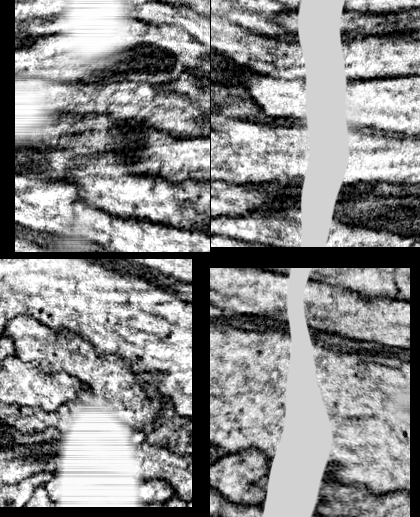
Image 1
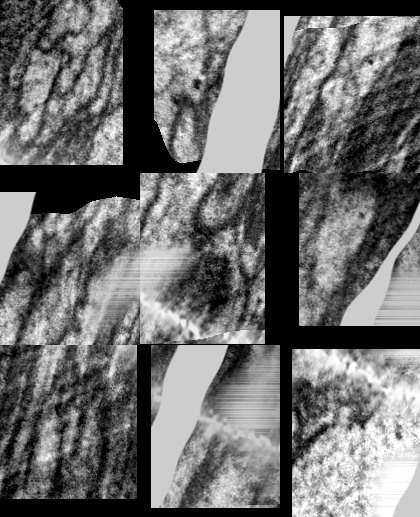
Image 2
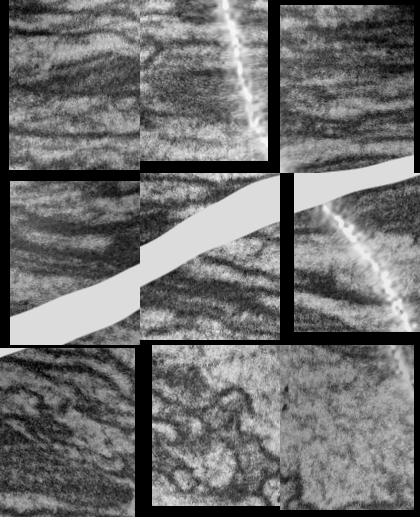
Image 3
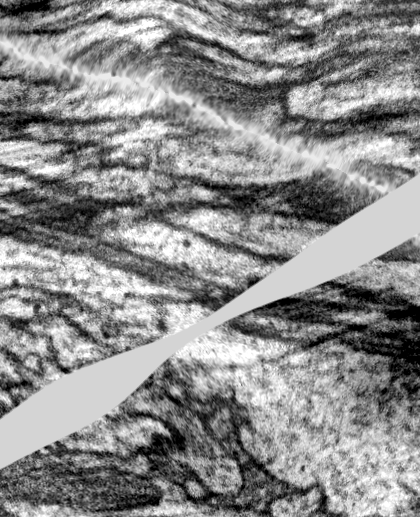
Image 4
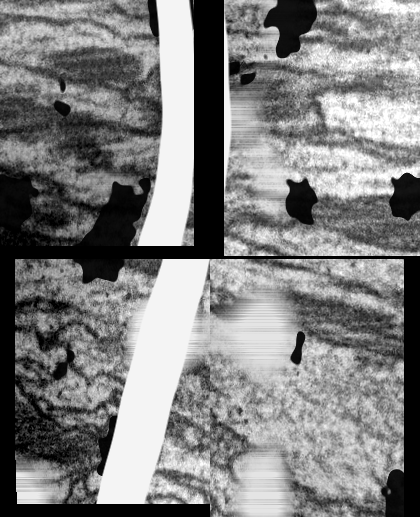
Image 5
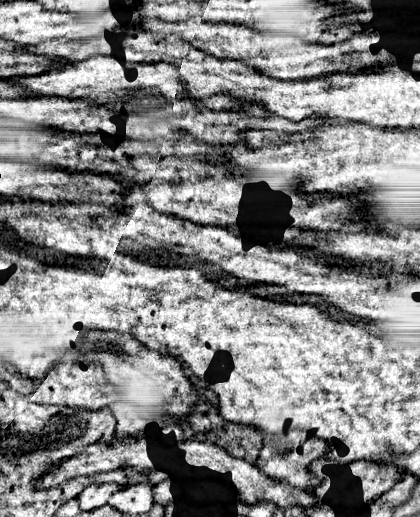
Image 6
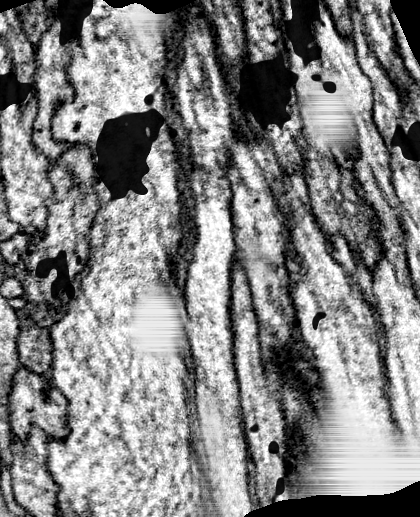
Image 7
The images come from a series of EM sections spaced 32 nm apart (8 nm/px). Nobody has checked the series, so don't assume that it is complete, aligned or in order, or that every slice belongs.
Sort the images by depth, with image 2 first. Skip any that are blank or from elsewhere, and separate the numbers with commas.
2, 3, 4, 5, 1, 7, 6

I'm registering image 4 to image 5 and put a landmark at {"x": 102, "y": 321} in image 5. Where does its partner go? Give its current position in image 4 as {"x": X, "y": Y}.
{"x": 92, "y": 315}

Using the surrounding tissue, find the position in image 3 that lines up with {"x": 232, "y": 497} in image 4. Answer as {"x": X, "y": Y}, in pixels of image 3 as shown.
{"x": 224, "y": 482}

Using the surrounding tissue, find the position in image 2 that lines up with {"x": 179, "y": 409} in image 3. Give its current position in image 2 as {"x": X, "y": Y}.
{"x": 49, "y": 140}

